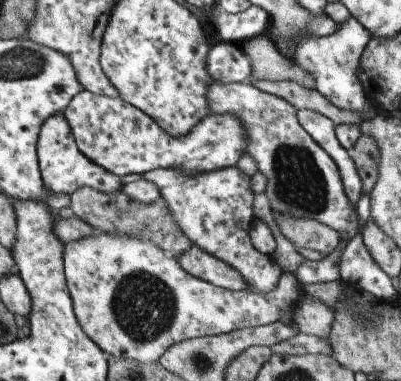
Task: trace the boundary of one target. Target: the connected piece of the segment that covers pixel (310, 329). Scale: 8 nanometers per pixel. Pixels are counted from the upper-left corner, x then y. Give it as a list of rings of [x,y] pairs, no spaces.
[[[300,298],[301,306],[292,311],[292,319],[298,327],[297,332],[314,337],[327,337],[334,321],[335,310],[320,303],[318,299]]]

